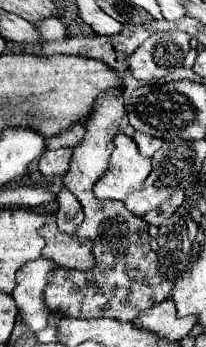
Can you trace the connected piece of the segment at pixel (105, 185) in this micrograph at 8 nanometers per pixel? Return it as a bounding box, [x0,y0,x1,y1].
[94,133,150,199]

